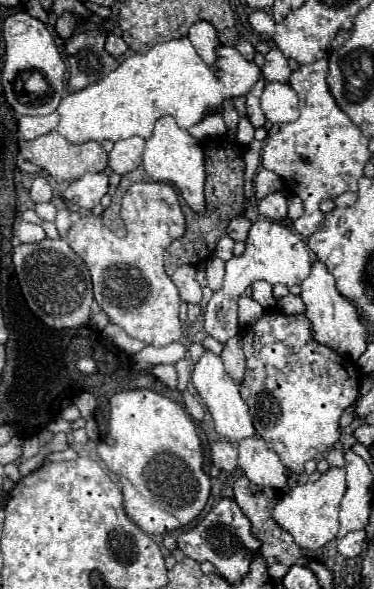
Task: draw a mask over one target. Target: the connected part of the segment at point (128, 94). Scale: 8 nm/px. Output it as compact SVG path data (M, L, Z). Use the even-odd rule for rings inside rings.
M171 39L155 45L147 53L135 53L127 57L105 79L61 99L57 107L59 125L57 131L69 143L87 141L119 141L139 135L145 143L151 139L153 125L159 117L175 117L181 129L203 119L205 109L221 111L223 99L235 99L245 95L259 79L259 67L239 55L233 47L221 47L217 75L195 53L189 39Z

